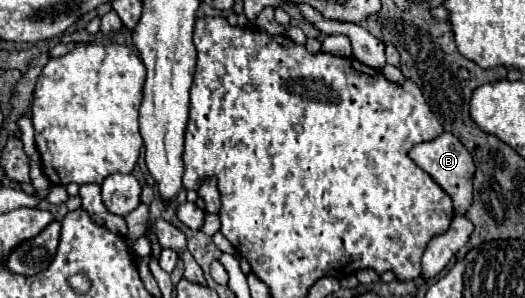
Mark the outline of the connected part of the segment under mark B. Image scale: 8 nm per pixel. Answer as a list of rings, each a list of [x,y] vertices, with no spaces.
[[[451,132],[441,134],[437,140],[431,142],[423,142],[417,144],[411,152],[409,152],[411,160],[421,166],[425,172],[429,172],[429,176],[433,176],[433,180],[451,196],[455,212],[457,214],[465,214],[471,208],[471,200],[473,200],[473,176],[475,176],[475,162],[469,154],[469,150],[461,144],[461,140],[457,136],[453,136]]]

